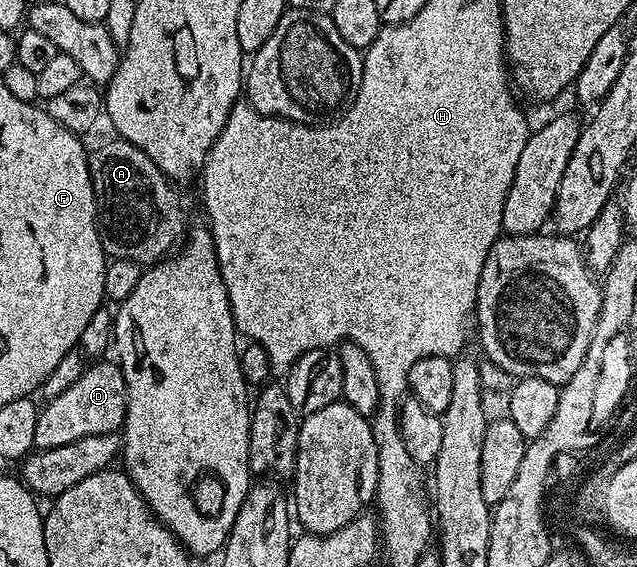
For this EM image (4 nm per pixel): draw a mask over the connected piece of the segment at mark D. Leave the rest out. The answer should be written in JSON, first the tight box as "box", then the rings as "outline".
{"box":[35,359,127,450],"outline":[[[99,359],[88,364],[83,370],[81,379],[77,379],[73,387],[61,391],[57,399],[46,402],[40,408],[35,436],[36,450],[65,447],[77,439],[119,433],[122,430],[127,410],[125,375],[114,360],[107,360]]]}

